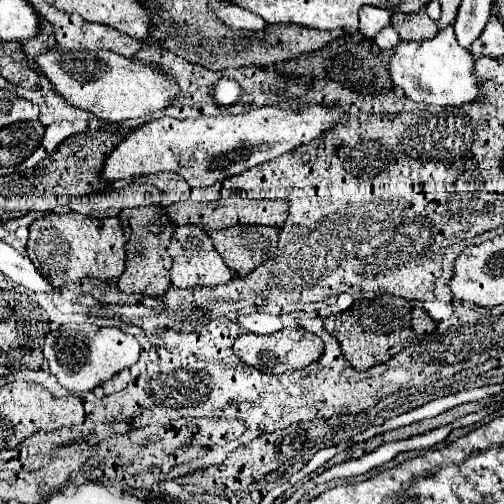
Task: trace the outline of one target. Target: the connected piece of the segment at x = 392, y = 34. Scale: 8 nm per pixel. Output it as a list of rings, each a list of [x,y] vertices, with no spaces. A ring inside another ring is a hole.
[[[386,27],[386,31],[380,31],[380,35],[374,39],[374,43],[380,49],[394,49],[400,43],[400,37],[392,27]]]

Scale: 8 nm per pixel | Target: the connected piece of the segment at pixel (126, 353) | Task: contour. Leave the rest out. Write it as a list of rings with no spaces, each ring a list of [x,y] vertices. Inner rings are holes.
[[[64,325],[56,331],[50,331],[44,341],[44,359],[48,361],[48,371],[56,381],[80,395],[92,391],[94,387],[110,381],[122,369],[132,367],[138,361],[140,345],[130,335],[116,327],[96,327],[96,325]]]

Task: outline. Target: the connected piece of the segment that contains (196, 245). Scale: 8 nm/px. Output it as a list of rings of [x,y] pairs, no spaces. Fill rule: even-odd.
[[[176,227],[172,241],[168,245],[168,255],[172,257],[172,267],[170,267],[170,279],[172,285],[180,287],[180,289],[192,289],[192,287],[218,287],[224,285],[232,279],[230,269],[226,267],[226,263],[218,257],[216,249],[212,247],[212,239],[200,231],[198,227]]]

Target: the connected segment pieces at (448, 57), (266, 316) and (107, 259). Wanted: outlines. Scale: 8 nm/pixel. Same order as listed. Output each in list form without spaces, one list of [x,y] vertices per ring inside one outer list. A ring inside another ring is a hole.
[[[454,27],[440,31],[434,39],[428,41],[402,41],[394,57],[390,59],[390,75],[394,85],[406,91],[416,103],[438,105],[438,107],[456,107],[464,103],[474,103],[484,97],[480,91],[480,79],[474,73],[474,57],[468,49],[460,47],[454,37]]]
[[[256,313],[256,315],[250,315],[250,323],[254,323],[254,327],[250,327],[250,331],[264,333],[264,335],[270,335],[270,333],[276,333],[276,331],[284,329],[280,317],[278,315],[272,315],[272,313]]]
[[[54,213],[42,219],[36,219],[36,223],[32,223],[30,237],[28,237],[28,257],[34,263],[36,255],[40,255],[38,259],[44,265],[46,253],[58,253],[56,267],[38,269],[40,275],[50,279],[48,283],[52,283],[52,287],[64,287],[80,279],[92,277],[90,269],[110,269],[110,281],[114,281],[124,273],[124,245],[126,245],[126,239],[124,239],[124,231],[120,227],[118,217],[90,219],[80,213],[66,213],[66,215]],[[36,225],[46,225],[46,227],[36,227]]]

